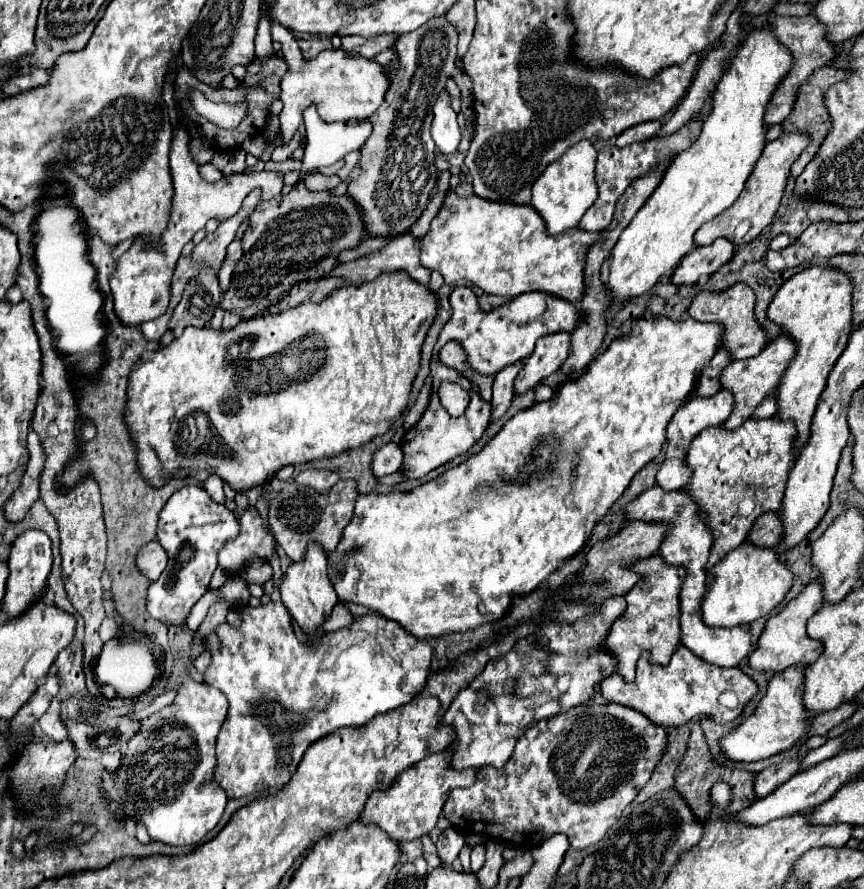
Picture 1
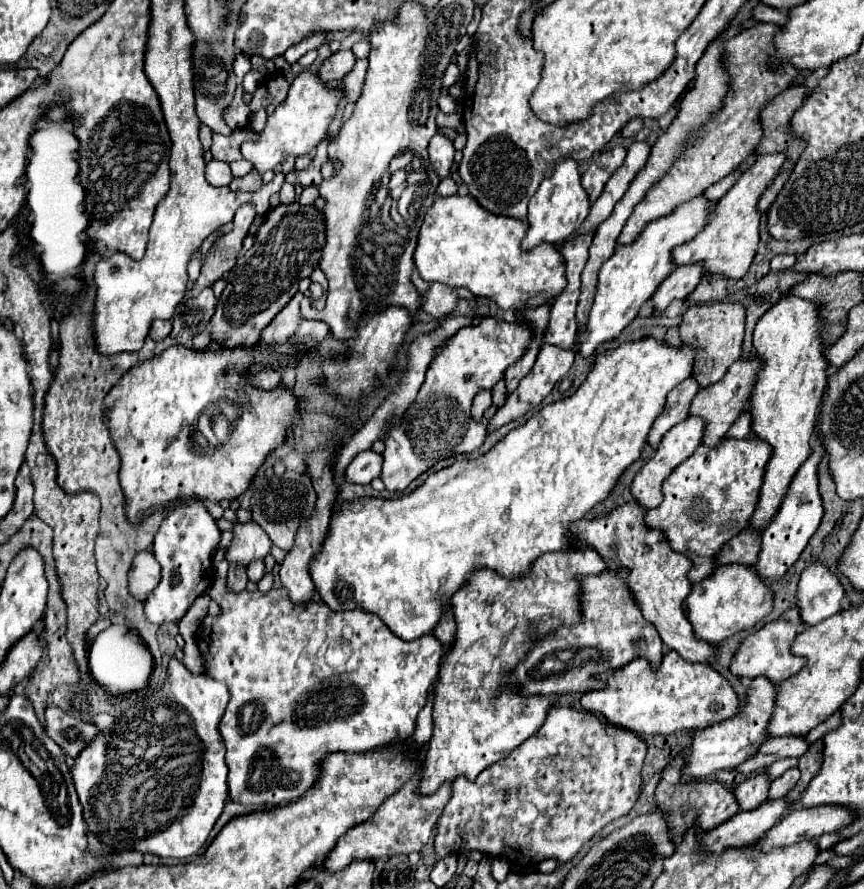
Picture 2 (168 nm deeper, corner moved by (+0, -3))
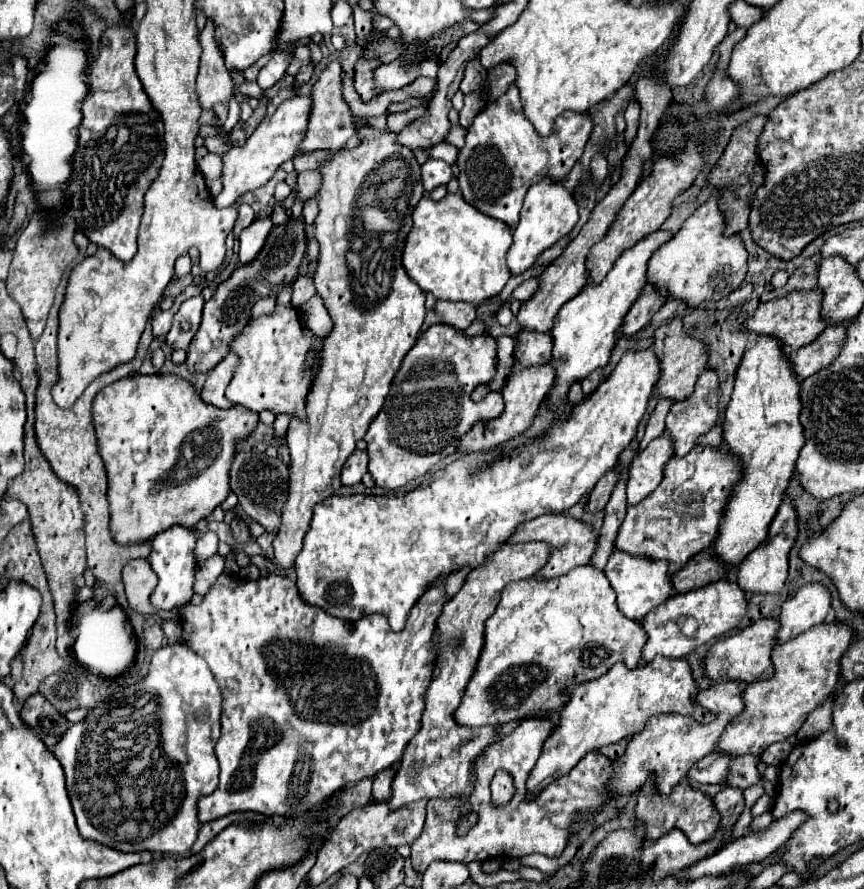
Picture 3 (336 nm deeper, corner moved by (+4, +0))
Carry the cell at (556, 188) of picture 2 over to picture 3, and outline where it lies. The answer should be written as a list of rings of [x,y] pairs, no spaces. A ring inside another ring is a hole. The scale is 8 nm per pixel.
[[[546,180],[546,184],[534,184],[534,188],[530,188],[530,192],[526,194],[520,224],[514,230],[514,242],[506,254],[510,274],[518,276],[530,270],[538,260],[538,256],[544,250],[552,248],[564,236],[568,236],[568,232],[576,226],[576,222],[578,222],[578,204],[562,184],[550,184],[550,180]]]

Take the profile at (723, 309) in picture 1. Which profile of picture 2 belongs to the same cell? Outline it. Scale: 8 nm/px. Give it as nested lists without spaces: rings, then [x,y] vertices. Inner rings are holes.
[[[716,303],[716,305],[694,305],[690,307],[680,323],[680,337],[684,343],[696,349],[694,377],[700,387],[708,387],[714,381],[720,381],[732,363],[742,357],[742,341],[744,341],[744,321],[746,309],[742,303]]]

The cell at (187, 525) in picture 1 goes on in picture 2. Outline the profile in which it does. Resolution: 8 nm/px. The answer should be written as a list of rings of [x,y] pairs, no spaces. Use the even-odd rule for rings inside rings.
[[[184,499],[182,503],[176,503],[176,507],[164,517],[152,545],[152,553],[162,567],[162,581],[148,593],[144,601],[144,613],[150,623],[162,625],[180,621],[190,605],[206,593],[210,583],[214,583],[212,555],[220,535],[222,531],[218,529],[216,519],[198,499]]]

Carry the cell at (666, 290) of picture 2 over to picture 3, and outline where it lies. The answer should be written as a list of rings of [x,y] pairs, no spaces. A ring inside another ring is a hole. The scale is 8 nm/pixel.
[[[650,290],[650,292],[644,292],[636,302],[634,306],[630,308],[630,312],[624,316],[624,322],[622,322],[622,334],[626,336],[632,336],[636,334],[638,330],[642,330],[650,318],[662,308],[666,300],[662,300],[662,296],[658,296],[658,290]]]

